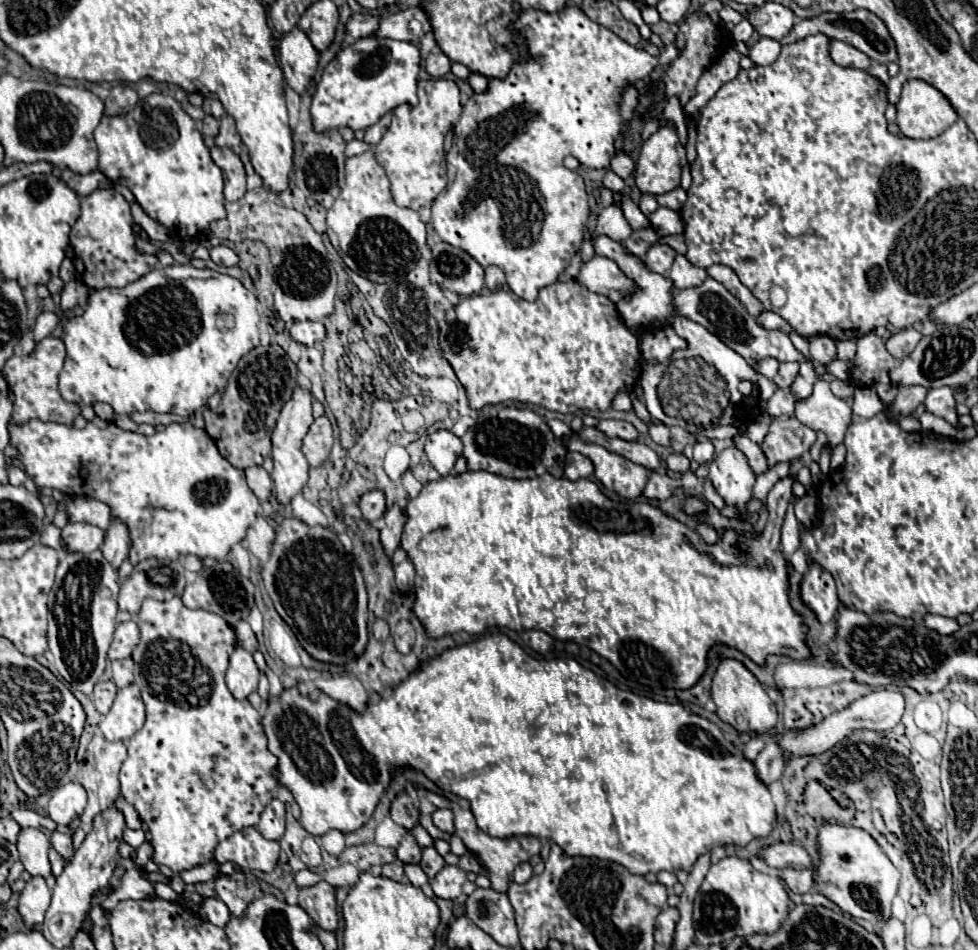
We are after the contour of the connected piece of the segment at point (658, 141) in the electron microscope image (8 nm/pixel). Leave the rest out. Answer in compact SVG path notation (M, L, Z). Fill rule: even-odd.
M671 123L663 125L641 147L635 183L641 193L673 191L679 187L681 165L687 165L687 157L677 129Z

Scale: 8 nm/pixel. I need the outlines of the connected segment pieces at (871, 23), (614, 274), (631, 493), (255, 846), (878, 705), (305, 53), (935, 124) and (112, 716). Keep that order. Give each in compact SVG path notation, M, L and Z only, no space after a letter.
M857 9L857 11L851 11L851 13L843 13L843 15L837 15L837 13L825 13L825 15L819 15L815 19L807 19L807 21L797 21L795 27L789 31L787 37L781 39L781 45L787 45L787 43L795 43L807 35L813 35L813 33L825 33L827 37L831 39L839 39L839 41L845 41L845 43L851 43L853 47L861 49L863 53L867 53L873 61L877 63L891 63L891 61L897 61L897 51L895 51L895 41L891 39L885 23L873 15L871 11L867 9Z
M599 255L583 263L577 281L589 291L609 297L613 303L619 303L621 299L631 297L635 293L635 283L627 279L627 275L623 275L619 265Z
M573 437L567 447L591 459L595 477L603 483L605 489L615 491L623 499L637 499L643 493L649 477L649 471L645 467L623 459L621 455L615 455L599 445L583 443L579 437Z
M247 827L245 833L237 831L219 843L215 859L219 863L233 861L239 869L273 871L279 859L279 843L265 839L255 827Z
M883 689L883 691L873 691L861 699L857 699L851 707L829 715L827 719L823 719L819 725L803 729L803 731L785 731L779 739L779 745L785 749L785 753L791 755L819 755L827 749L831 749L835 743L839 743L843 737L847 737L851 731L857 729L871 729L871 731L885 731L885 729L893 729L905 709L905 701L899 693Z
M291 29L279 43L279 63L285 73L285 83L295 93L303 95L315 75L319 53L301 29Z
M911 79L903 85L901 101L897 103L897 125L905 137L909 137L909 139L937 137L949 125L953 125L957 119L959 117L955 113L955 109L951 107L951 103L947 101L947 97L943 93L939 93L933 85L929 85L925 81L917 81L917 79Z
M137 685L117 691L115 703L105 719L99 723L107 741L127 741L145 723L145 707Z

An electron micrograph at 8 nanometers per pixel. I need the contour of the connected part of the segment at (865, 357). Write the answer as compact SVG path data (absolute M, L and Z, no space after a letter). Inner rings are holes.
M867 333L857 339L857 355L851 361L851 381L859 387L873 385L875 381L889 383L889 371L895 359L887 353L881 337Z

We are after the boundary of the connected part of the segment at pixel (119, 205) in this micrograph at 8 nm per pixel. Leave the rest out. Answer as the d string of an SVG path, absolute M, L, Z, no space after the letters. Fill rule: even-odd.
M97 189L91 195L81 199L81 215L71 229L71 245L75 251L75 271L77 279L83 281L89 289L103 287L125 287L135 279L147 275L157 267L159 259L155 255L139 253L135 245L133 217L129 203L121 193L113 189Z

